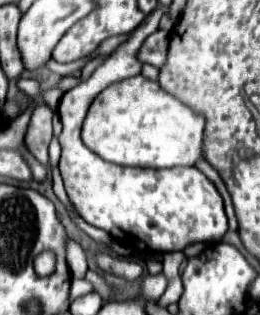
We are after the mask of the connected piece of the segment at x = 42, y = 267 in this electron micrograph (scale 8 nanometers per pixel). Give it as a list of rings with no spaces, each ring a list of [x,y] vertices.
[[[44,251],[33,260],[34,270],[38,276],[45,277],[55,270],[55,255],[51,251]]]

